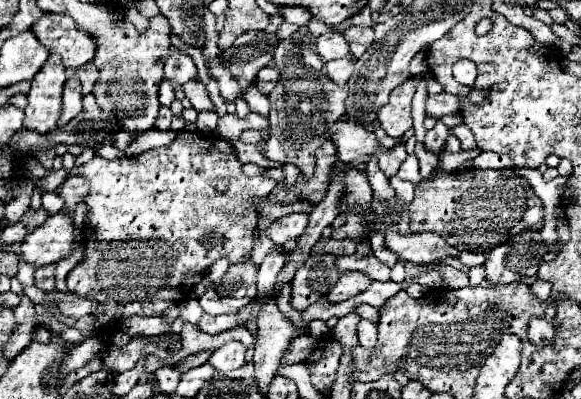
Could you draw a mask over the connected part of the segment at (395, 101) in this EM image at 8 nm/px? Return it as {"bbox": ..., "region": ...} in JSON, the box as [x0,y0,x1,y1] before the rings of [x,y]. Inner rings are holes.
{"bbox":[378,77,426,137],"region":[[[426,77],[406,79],[402,83],[402,87],[396,87],[396,91],[392,91],[390,101],[378,111],[378,119],[382,123],[382,129],[390,137],[402,137],[412,127],[410,101],[412,101],[412,95],[416,93],[416,87],[422,79],[426,79]]]}

